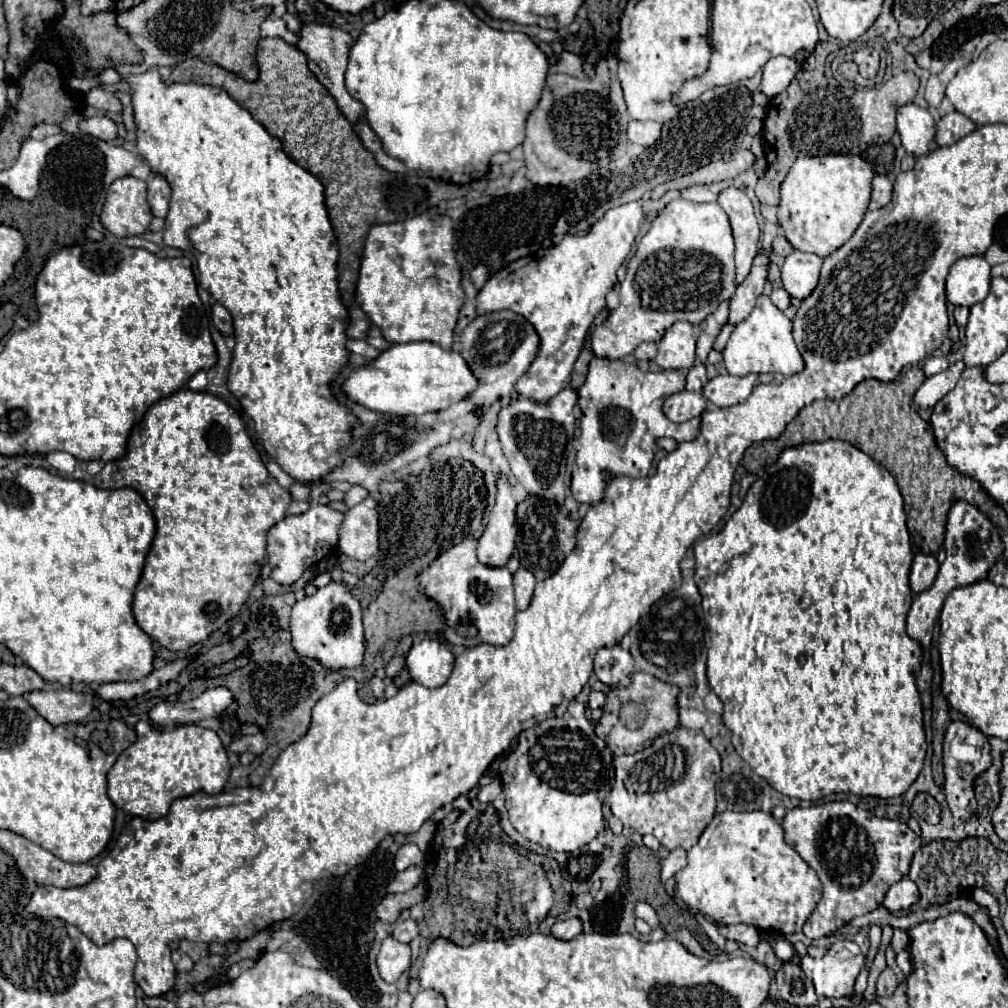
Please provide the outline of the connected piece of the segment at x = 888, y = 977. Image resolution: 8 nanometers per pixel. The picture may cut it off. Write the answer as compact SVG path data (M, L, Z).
M889 967L883 969L883 973L877 979L877 995L887 997L887 995L891 995L895 991L895 987L897 987L897 979L895 979L893 969L889 969Z

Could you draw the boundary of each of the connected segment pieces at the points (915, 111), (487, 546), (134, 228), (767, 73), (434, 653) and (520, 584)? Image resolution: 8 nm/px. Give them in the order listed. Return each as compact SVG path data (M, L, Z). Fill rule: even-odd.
M907 103L897 109L897 133L901 135L905 151L919 157L929 153L935 137L935 121L927 109Z
M503 473L495 475L497 485L497 497L495 507L489 513L489 521L485 525L485 531L479 539L477 557L481 563L491 567L501 567L509 561L515 549L515 537L517 537L517 521L515 521L515 497L513 489Z
M131 175L113 181L99 219L115 237L143 235L153 219L147 203L147 183Z
M773 57L771 61L765 63L763 67L763 81L761 81L761 91L767 97L773 97L787 89L795 73L799 71L799 63L793 57Z
M423 639L411 647L407 655L407 669L413 681L433 689L447 683L453 671L453 661L455 657L449 651L447 643L441 643L437 639Z
M519 567L519 571L513 575L513 585L515 585L515 603L517 603L517 609L523 611L531 603L533 589L535 589L535 577L533 577L533 573L529 569Z

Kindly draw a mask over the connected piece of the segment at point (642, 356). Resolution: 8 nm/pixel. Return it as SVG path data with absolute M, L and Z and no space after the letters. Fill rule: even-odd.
M641 343L635 351L633 351L633 357L637 361L649 361L653 359L657 353L657 343Z

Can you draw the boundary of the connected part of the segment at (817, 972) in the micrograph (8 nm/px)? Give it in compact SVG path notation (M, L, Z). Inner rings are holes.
M837 941L829 947L825 957L811 957L809 947L801 961L808 962L811 973L806 977L813 979L819 997L847 997L853 993L855 979L863 967L865 955L853 941Z

